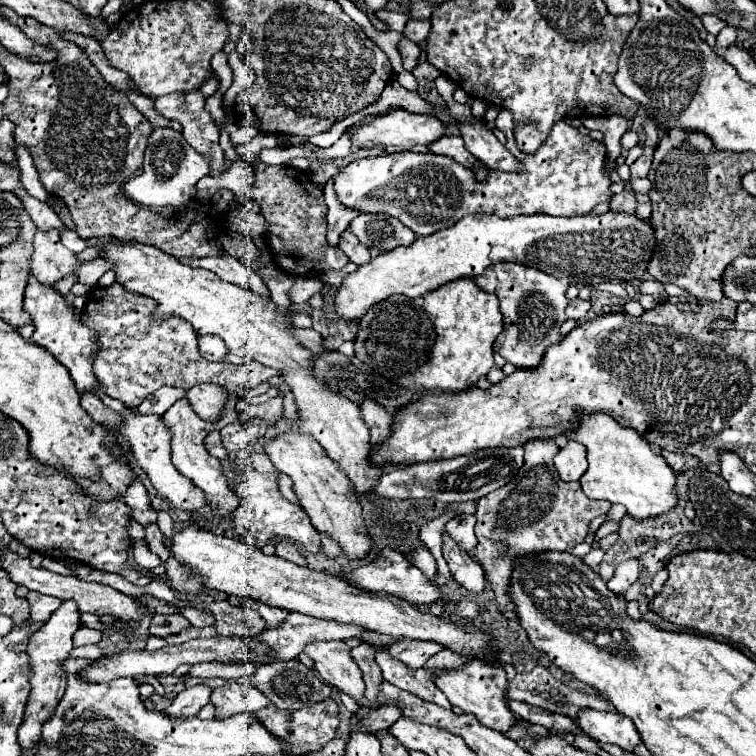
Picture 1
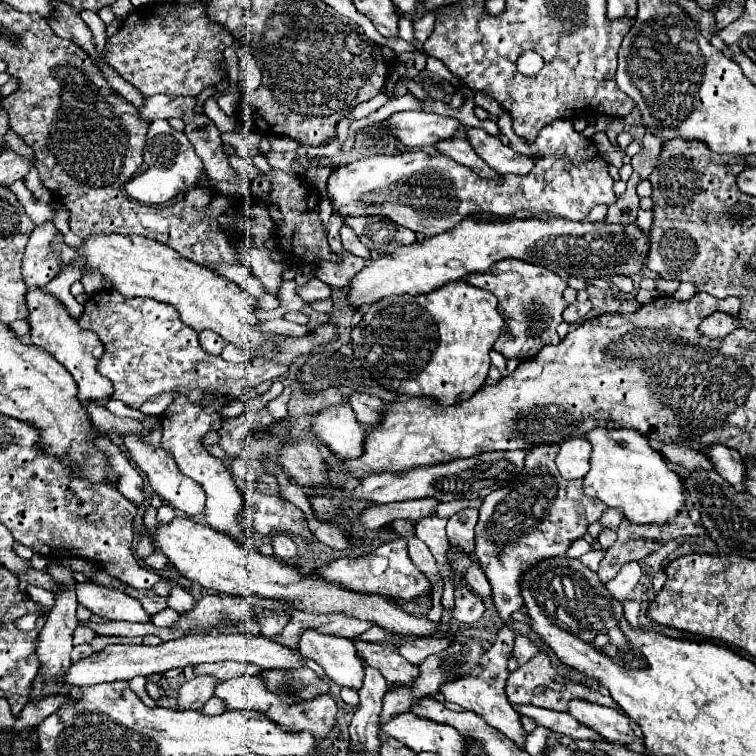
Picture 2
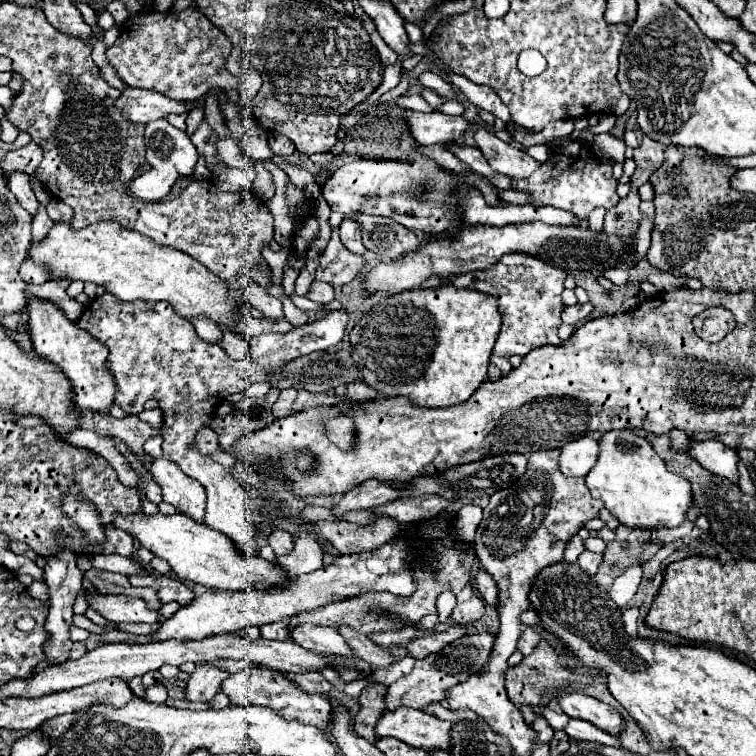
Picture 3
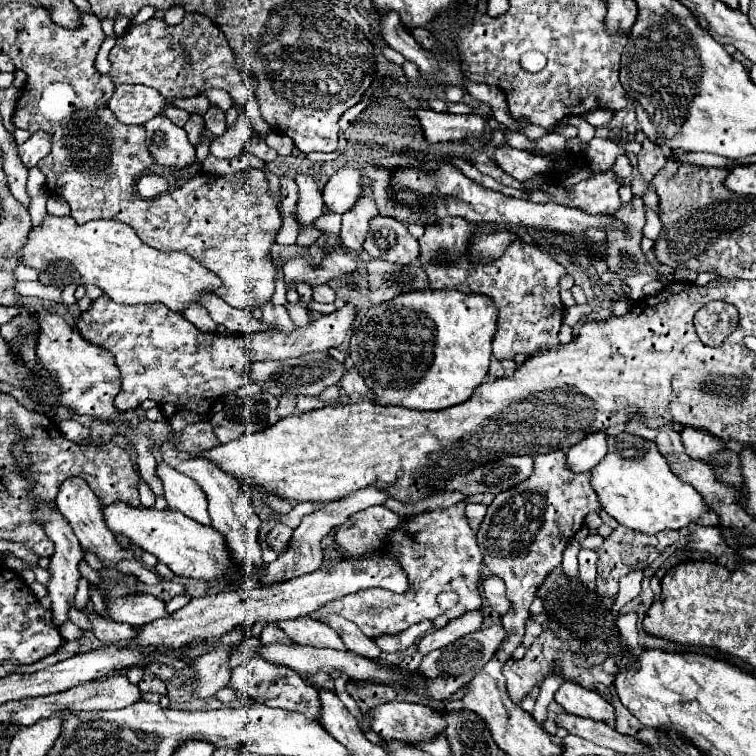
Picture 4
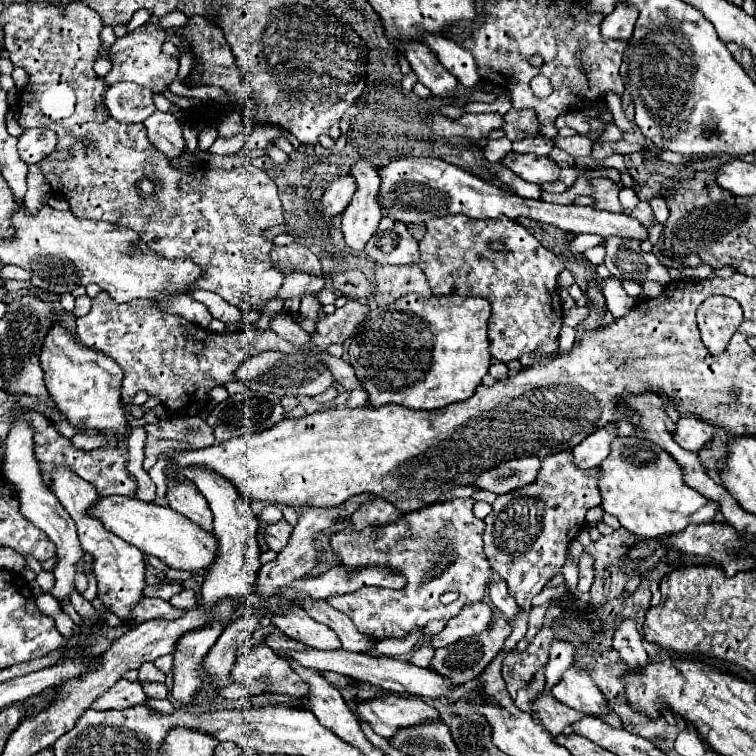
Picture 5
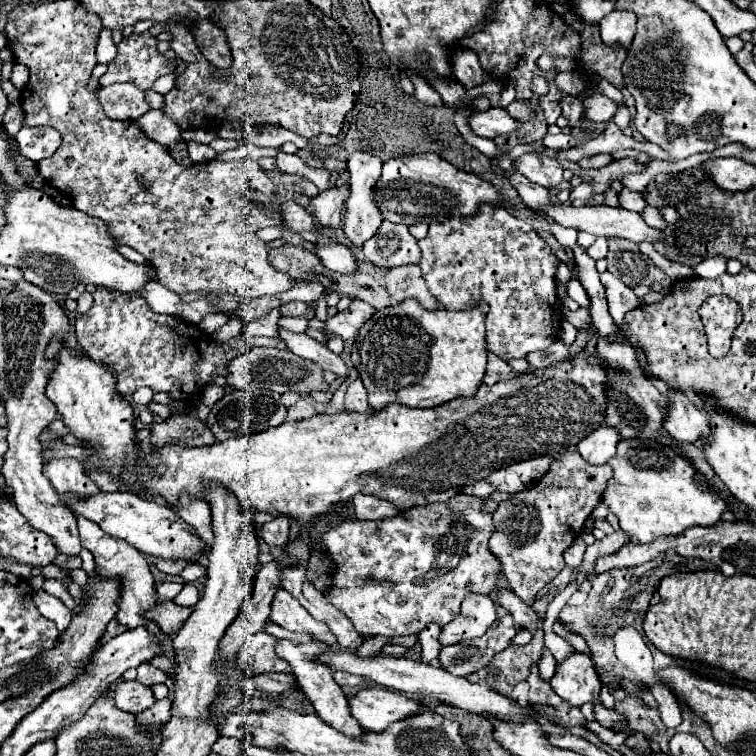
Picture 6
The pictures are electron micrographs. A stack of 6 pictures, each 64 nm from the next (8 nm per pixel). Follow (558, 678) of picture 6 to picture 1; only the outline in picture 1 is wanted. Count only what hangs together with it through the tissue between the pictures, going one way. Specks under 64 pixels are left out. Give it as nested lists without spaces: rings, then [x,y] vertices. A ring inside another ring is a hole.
[[[580,710],[576,718],[578,726],[594,740],[602,744],[618,744],[620,748],[632,752],[640,742],[640,734],[632,720],[620,712],[604,710]]]

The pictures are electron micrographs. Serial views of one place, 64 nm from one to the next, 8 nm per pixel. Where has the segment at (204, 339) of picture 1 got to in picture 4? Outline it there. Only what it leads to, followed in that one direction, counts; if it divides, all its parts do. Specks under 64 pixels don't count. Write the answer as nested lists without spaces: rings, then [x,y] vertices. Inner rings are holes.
[[[188,304],[188,308],[184,308],[184,318],[190,320],[198,330],[208,333],[216,333],[216,324],[211,321],[206,309],[202,304]]]

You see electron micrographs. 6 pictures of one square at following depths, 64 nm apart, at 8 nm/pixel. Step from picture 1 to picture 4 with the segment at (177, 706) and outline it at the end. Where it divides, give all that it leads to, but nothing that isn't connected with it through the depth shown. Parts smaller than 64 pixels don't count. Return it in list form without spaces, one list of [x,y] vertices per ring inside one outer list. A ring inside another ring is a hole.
[[[250,626],[232,628],[222,638],[218,638],[218,642],[220,642],[218,648],[214,648],[208,654],[194,660],[194,668],[196,668],[194,694],[196,696],[200,696],[200,698],[214,696],[220,688],[224,688],[228,684],[228,680],[230,680],[230,652],[246,638],[248,628]]]

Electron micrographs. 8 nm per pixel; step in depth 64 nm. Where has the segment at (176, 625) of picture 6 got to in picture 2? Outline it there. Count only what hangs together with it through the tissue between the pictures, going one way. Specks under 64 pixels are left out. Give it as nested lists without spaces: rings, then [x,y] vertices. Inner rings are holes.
[[[92,582],[76,584],[76,596],[82,606],[92,614],[98,614],[106,620],[128,620],[128,622],[150,622],[152,616],[146,614],[140,600],[126,596],[120,590],[110,590],[96,586]]]

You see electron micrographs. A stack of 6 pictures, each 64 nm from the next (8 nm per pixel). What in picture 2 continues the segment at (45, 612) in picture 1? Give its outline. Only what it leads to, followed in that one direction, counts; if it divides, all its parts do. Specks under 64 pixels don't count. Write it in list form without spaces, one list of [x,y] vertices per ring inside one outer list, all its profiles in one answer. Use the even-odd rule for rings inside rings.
[[[28,586],[28,596],[32,598],[32,600],[36,600],[42,608],[46,608],[46,610],[50,610],[52,606],[54,606],[54,594],[52,592],[48,592],[48,590],[44,590],[44,588],[36,588],[36,586]],[[40,612],[27,614],[16,620],[15,625],[19,630],[31,631],[35,628],[36,621],[40,616]]]

